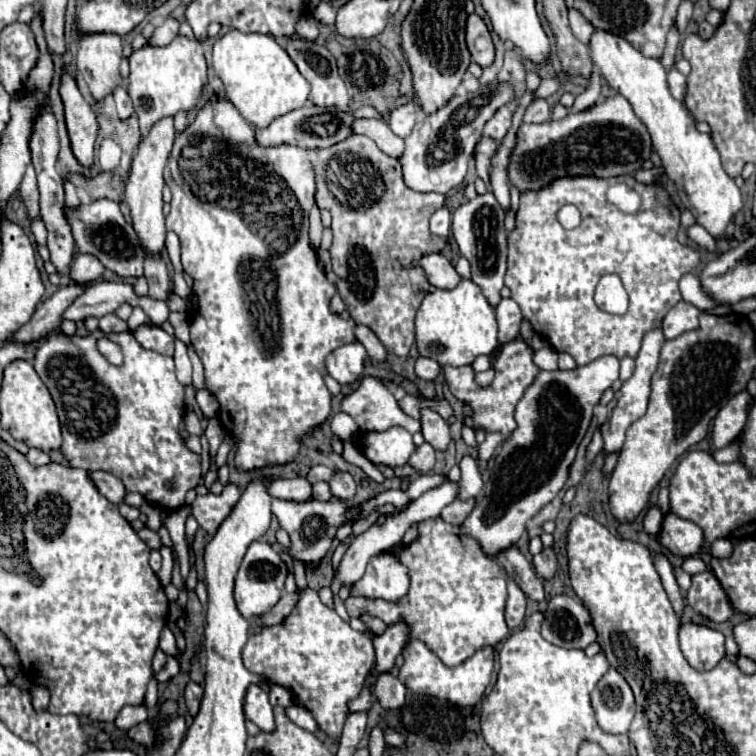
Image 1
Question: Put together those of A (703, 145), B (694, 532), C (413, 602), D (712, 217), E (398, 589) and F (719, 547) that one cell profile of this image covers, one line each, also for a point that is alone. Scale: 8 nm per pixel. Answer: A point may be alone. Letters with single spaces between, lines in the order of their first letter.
A D
B
C
E
F

